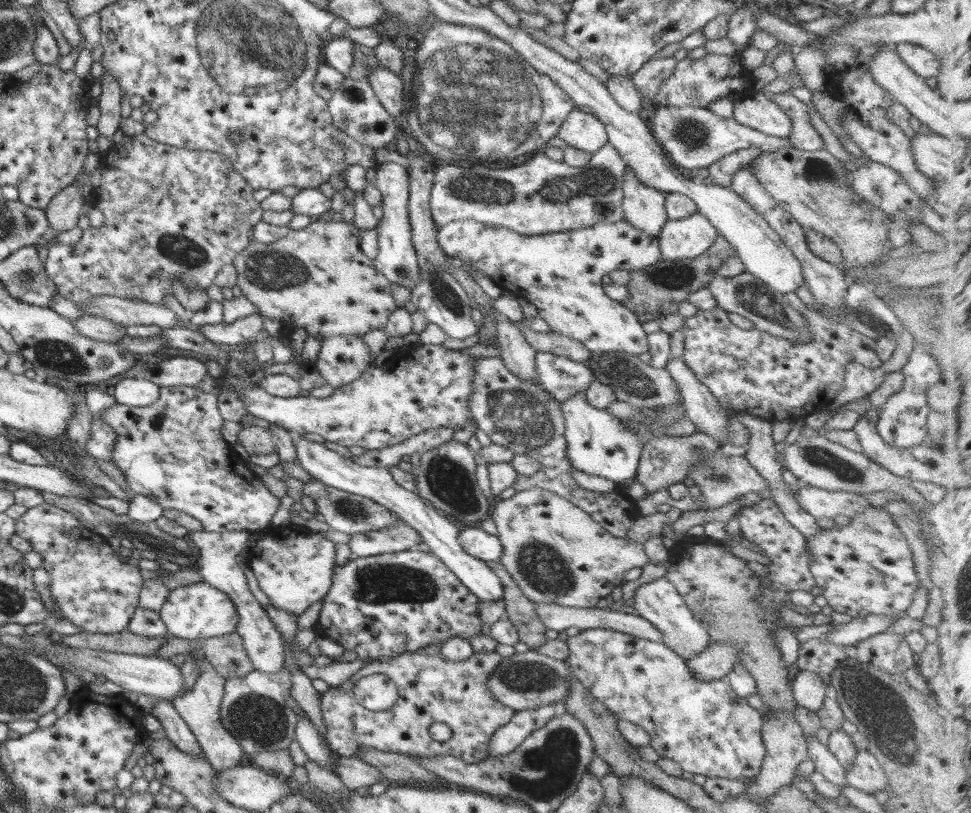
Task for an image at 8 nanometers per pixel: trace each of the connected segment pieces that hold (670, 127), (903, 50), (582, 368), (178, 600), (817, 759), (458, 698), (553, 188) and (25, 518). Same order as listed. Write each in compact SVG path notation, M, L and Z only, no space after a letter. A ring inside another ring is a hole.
M661 106L656 108L654 114L654 119L650 120L653 124L651 133L663 146L667 157L676 166L682 166L682 168L689 168L690 170L707 168L727 154L745 148L759 148L762 152L776 152L776 150L793 147L789 137L782 138L764 134L755 128L739 124L734 118L716 116L714 112L707 108Z
M901 43L894 47L897 55L918 75L934 83L939 76L940 61L931 51L916 44Z
M537 351L535 363L540 384L561 403L577 392L585 393L594 379L584 363L551 352Z
M204 581L169 591L159 615L169 635L190 640L234 633L239 621L237 610L230 597Z
M804 735L805 740L812 744L809 749L809 759L815 764L815 770L836 786L846 787L846 770L828 750L826 745L820 743L816 735Z
M407 652L402 653L401 655L394 655L390 657L389 661L382 662L377 659L373 659L372 662L368 662L365 666L363 666L356 674L353 674L346 682L343 682L339 687L330 687L330 689L323 693L321 699L321 713L322 713L322 722L324 722L325 728L325 738L334 753L338 753L339 755L345 757L356 757L357 754L362 749L376 749L376 750L383 750L384 752L395 752L400 754L408 755L410 758L418 759L429 759L432 757L437 757L440 755L452 755L456 758L461 758L464 762L469 762L470 764L474 764L480 762L482 759L486 759L489 756L489 742L491 736L494 735L494 732L498 730L498 728L505 726L510 722L511 718L514 716L515 710L510 708L509 706L504 706L501 702L498 702L490 692L490 689L487 685L487 680L490 674L496 670L496 667L500 664L501 656L496 652L473 652L470 658L466 660L462 660L462 662L451 661L450 659L445 659L440 653L434 655L426 655L425 652ZM372 674L380 674L389 676L396 685L398 689L398 700L395 702L395 706L390 710L389 713L381 713L372 710L368 710L361 706L361 704L355 700L355 694L353 693L353 688L355 687L355 683L357 683L361 678L366 676L370 676ZM435 722L441 722L446 724L446 726L450 727L452 731L451 737L446 742L438 742L432 739L430 735L430 726Z
M606 143L600 150L597 150L591 156L590 164L573 167L568 166L564 161L555 161L548 156L544 155L542 152L537 154L532 154L530 158L516 158L514 162L510 162L508 158L504 159L496 159L493 162L487 162L486 159L476 158L476 155L462 155L454 156L452 162L448 164L442 164L436 169L434 175L433 187L431 188L431 197L429 200L429 207L431 210L432 220L435 222L437 226L437 230L444 225L447 225L449 222L454 221L463 221L472 219L478 222L481 222L485 225L492 225L497 227L504 227L510 229L511 231L526 235L526 236L534 236L541 235L546 233L557 233L567 230L578 230L590 228L591 226L598 225L601 222L611 222L615 223L623 220L623 180L625 171L627 170L627 164L625 160L620 156L620 153L611 145Z
M43 503L30 508L16 520L16 535L21 536L32 545L32 551L42 556L42 568L50 576L50 592L55 602L72 624L79 626L82 632L114 634L127 629L134 611L139 607L140 590L144 585L140 570L124 564L116 551L106 544L106 538L82 526L78 518L57 505Z

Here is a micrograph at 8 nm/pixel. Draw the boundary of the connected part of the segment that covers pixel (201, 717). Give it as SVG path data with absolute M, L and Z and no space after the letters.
M200 647L189 650L187 655L194 657L199 662L199 671L201 673L194 686L188 688L187 692L184 692L180 697L170 700L172 706L178 711L190 732L196 737L203 754L215 771L241 766L240 762L243 761L246 754L238 740L220 722L220 705L225 691L226 679L220 676L212 664L206 660L205 654Z

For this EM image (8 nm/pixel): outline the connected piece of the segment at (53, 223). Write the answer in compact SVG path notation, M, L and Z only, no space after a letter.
M76 178L72 184L65 186L45 208L45 215L49 226L56 232L76 228L78 218L84 209L84 199L76 185Z

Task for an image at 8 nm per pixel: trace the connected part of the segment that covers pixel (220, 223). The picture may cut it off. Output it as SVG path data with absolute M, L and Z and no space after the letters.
M134 134L131 137L126 135L118 136L115 139L110 151L105 155L99 155L100 162L97 169L91 174L93 206L99 208L105 216L104 224L100 228L89 227L83 230L82 238L77 245L68 244L49 244L47 257L44 266L49 279L56 285L57 292L52 296L48 307L65 319L76 321L84 315L83 309L78 304L89 302L96 296L108 295L127 298L133 301L144 301L150 304L162 305L166 295L172 294L172 285L175 276L181 276L187 286L197 286L205 289L212 286L214 278L220 272L220 269L227 264L233 264L237 254L245 250L252 243L253 229L260 220L262 220L263 208L252 197L253 188L248 184L245 178L232 168L232 163L223 154L215 153L209 150L190 150L187 148L176 148L164 143L152 140L148 135Z

